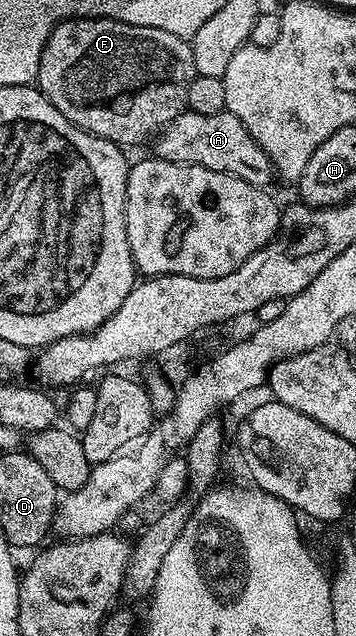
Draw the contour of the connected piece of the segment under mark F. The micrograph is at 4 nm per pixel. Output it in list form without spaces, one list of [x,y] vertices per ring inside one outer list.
[[[65,19],[57,24],[57,28],[51,33],[51,37],[43,49],[36,86],[49,98],[51,105],[55,105],[55,109],[59,109],[59,113],[63,113],[63,117],[67,117],[67,121],[71,121],[76,127],[95,137],[103,137],[122,149],[130,149],[129,147],[137,147],[140,143],[147,142],[149,138],[150,142],[154,137],[160,135],[167,124],[173,123],[175,117],[179,117],[181,112],[188,108],[187,89],[191,89],[191,81],[197,75],[192,42],[175,37],[175,33],[167,33],[164,29],[154,27],[127,25],[123,21],[114,19]]]

